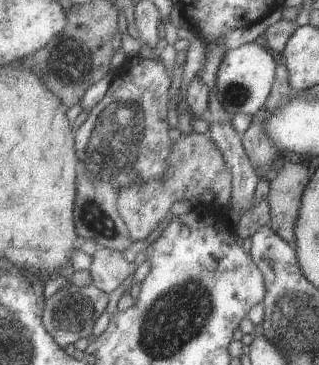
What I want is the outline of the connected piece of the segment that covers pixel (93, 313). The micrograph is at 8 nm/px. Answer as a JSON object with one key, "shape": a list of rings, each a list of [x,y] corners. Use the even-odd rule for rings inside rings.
{"shape":[[[92,284],[81,287],[70,285],[66,291],[57,291],[48,301],[48,307],[54,311],[54,341],[64,347],[88,337],[106,303],[107,293]]]}

